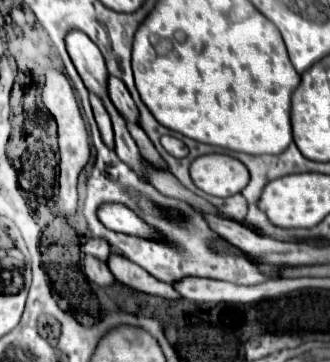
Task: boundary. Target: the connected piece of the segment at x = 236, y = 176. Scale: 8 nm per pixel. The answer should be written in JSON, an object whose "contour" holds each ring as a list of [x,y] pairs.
{"contour":[[[226,154],[198,156],[190,166],[190,176],[200,190],[218,198],[242,192],[250,180],[248,168]]]}

